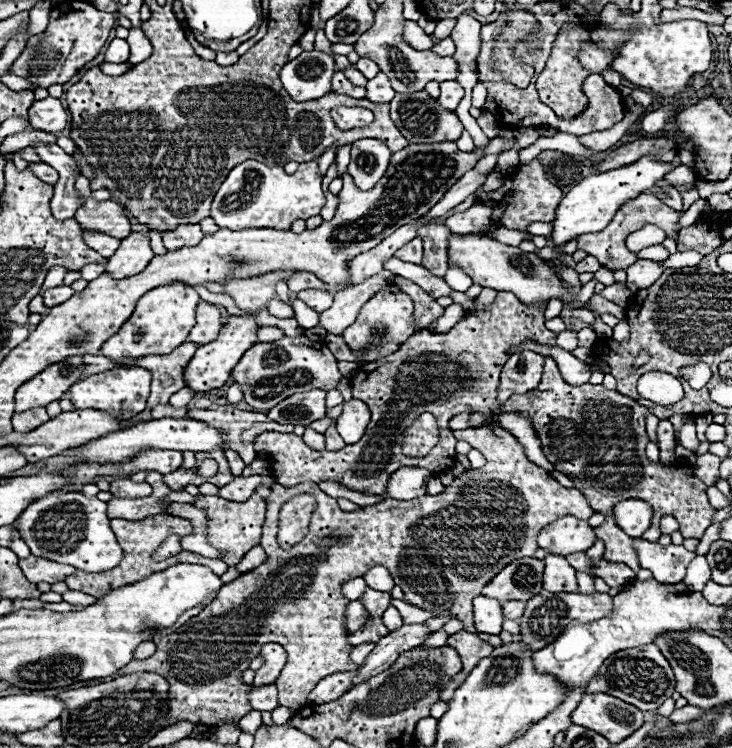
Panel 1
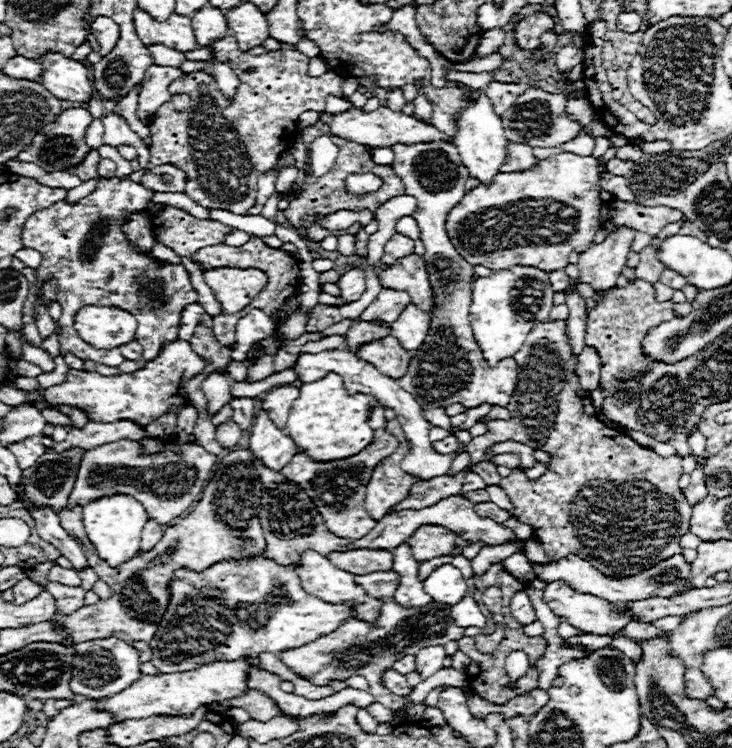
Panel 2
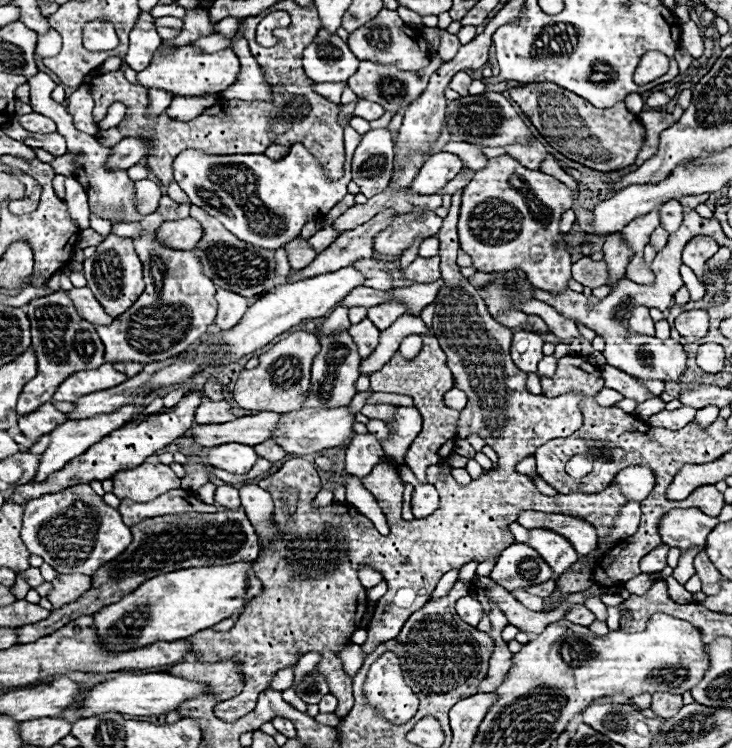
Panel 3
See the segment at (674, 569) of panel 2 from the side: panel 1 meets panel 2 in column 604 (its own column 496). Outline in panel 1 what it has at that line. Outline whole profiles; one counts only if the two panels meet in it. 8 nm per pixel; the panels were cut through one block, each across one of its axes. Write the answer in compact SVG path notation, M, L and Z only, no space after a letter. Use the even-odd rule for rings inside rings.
M520 558L508 564L494 580L482 590L484 596L506 600L530 600L542 592L542 572L544 562L536 558Z

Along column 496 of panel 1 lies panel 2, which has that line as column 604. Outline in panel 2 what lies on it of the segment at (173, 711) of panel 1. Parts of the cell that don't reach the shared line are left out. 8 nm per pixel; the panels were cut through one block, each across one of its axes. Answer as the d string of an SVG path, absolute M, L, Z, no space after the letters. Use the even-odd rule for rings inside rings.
M564 320L558 322L538 322L534 330L526 336L522 350L514 356L520 364L518 386L510 400L510 420L490 420L486 422L488 432L470 440L466 452L472 463L490 459L488 449L495 443L507 440L522 442L530 448L540 448L552 456L548 462L548 472L536 480L528 480L519 469L504 477L500 486L510 498L514 510L512 514L534 528L534 538L540 540L546 556L558 560L568 554L576 554L606 576L624 578L648 570L650 566L666 560L674 554L682 554L678 546L680 538L688 532L692 508L684 500L678 480L682 474L682 456L674 454L668 458L658 456L654 450L640 446L630 436L610 430L598 420L592 400L586 398L576 376L576 358L570 352L568 338L564 332Z

